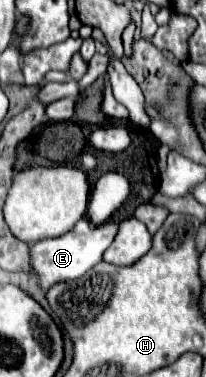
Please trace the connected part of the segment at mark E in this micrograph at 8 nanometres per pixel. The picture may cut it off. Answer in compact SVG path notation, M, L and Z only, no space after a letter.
M82 218L64 236L48 238L48 240L40 240L40 242L32 244L32 266L34 266L36 276L40 278L42 288L48 290L56 282L76 280L80 276L84 276L92 266L102 262L104 252L108 250L108 246L112 244L112 240L118 234L118 226L120 226L120 222L114 222L114 220L108 220L100 226L94 226L88 218Z

